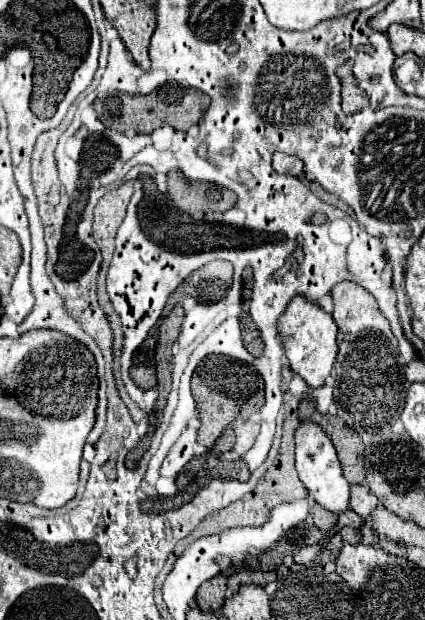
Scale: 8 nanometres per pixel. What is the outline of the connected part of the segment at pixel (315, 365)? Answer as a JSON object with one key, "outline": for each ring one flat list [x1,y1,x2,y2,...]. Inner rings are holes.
{"outline":[[297,295,289,301,287,309,277,319,277,331,293,373,303,377,309,387,321,387,325,377,331,373,337,355,337,325,333,317,307,297]]}

